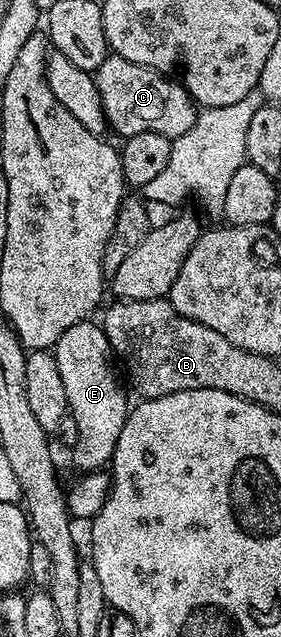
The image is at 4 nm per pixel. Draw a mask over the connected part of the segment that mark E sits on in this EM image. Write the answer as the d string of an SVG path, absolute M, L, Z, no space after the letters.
M87 318L76 322L76 326L68 326L68 330L64 330L64 334L60 334L60 338L54 343L52 349L56 358L56 366L60 366L60 379L64 382L64 394L68 394L68 415L78 420L79 440L72 447L72 453L74 453L75 466L82 468L78 470L83 473L105 469L114 459L116 442L120 442L120 430L124 430L128 411L127 389L124 384L124 389L122 389L122 384L118 381L113 366L110 365L110 360L112 361L110 343L104 334L101 323L94 321L93 324L92 321L93 319Z

